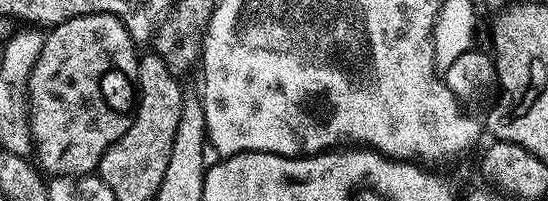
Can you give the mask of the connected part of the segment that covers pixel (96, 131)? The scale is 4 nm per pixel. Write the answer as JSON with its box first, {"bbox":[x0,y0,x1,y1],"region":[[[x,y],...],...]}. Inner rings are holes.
{"bbox":[28,39,130,175],"region":[[[44,39],[42,53],[30,73],[28,82],[28,124],[32,127],[34,159],[41,172],[53,175],[90,175],[97,170],[106,153],[126,133],[130,119],[116,119],[117,108],[106,105],[102,99],[96,103],[70,103],[70,93],[50,91],[46,67],[52,41]]]}

